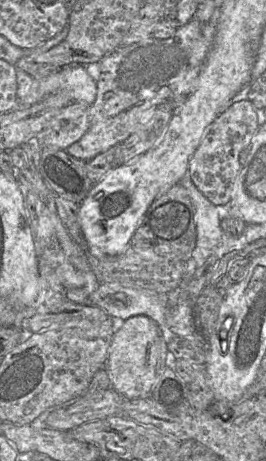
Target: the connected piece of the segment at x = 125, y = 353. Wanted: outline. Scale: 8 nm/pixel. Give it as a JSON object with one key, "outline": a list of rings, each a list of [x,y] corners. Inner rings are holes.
{"outline":[[[137,315],[119,321],[105,361],[110,387],[126,400],[148,397],[169,359],[167,343],[152,319]]]}

